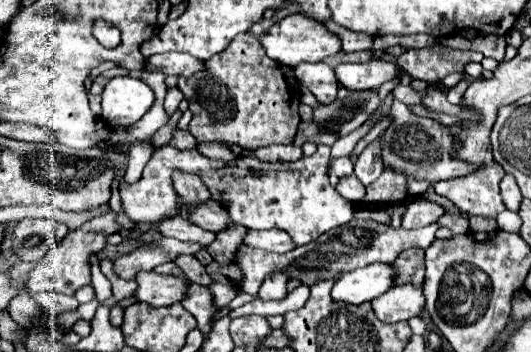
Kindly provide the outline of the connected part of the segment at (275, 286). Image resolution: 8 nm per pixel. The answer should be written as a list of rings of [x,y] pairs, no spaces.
[[[273,273],[273,275],[269,275],[265,281],[263,281],[263,285],[261,285],[261,289],[259,289],[259,299],[261,301],[281,301],[281,299],[285,299],[287,297],[287,275],[285,273]]]

